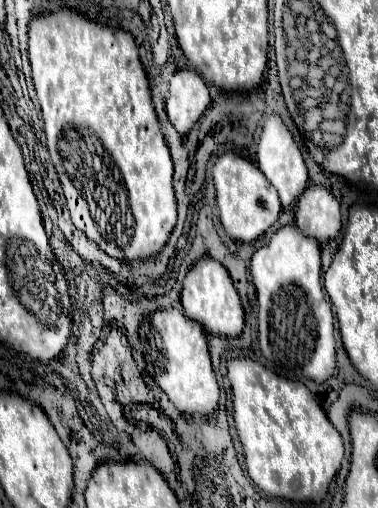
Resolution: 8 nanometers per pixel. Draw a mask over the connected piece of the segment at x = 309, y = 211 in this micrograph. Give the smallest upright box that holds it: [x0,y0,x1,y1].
[296,185,342,243]

